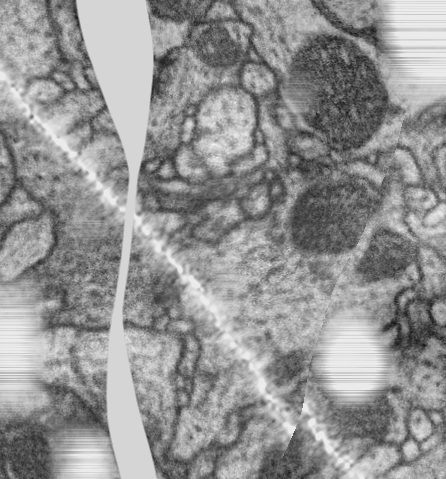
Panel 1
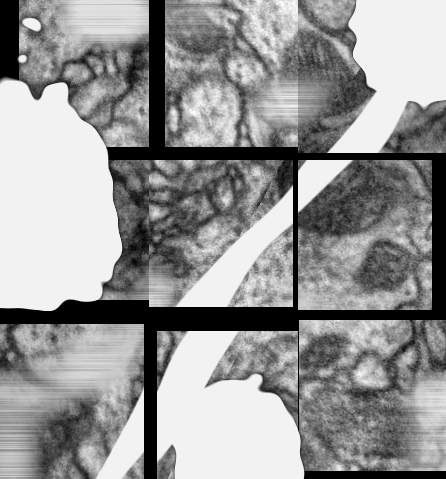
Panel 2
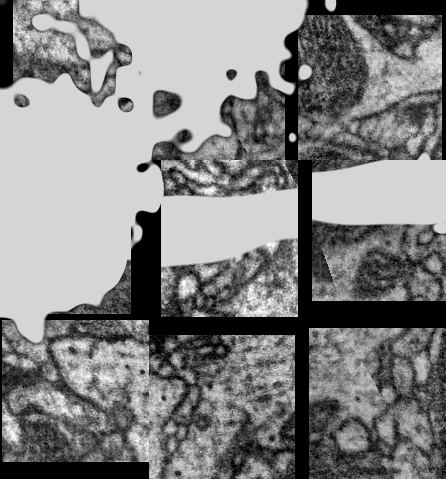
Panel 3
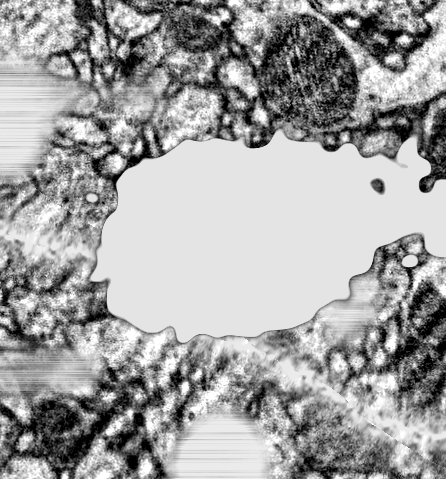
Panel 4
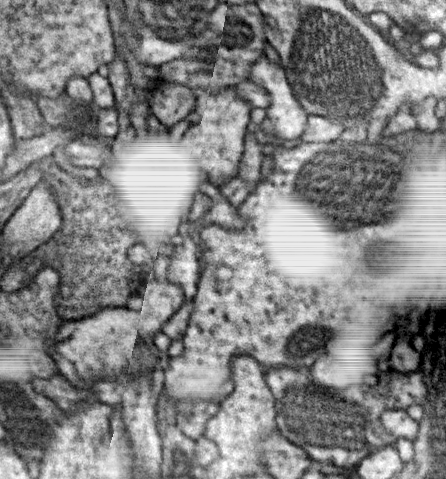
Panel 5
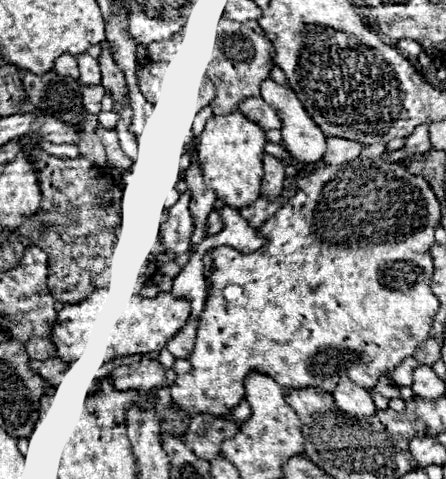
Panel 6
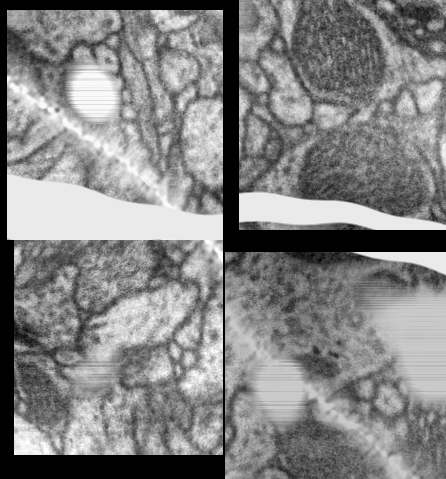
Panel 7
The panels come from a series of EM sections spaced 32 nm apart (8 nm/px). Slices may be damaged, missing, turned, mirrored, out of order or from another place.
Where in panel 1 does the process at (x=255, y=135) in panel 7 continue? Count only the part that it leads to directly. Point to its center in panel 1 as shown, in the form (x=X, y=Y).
(x=259, y=204)

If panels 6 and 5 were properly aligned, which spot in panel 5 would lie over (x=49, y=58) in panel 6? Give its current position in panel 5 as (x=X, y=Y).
(x=59, y=78)

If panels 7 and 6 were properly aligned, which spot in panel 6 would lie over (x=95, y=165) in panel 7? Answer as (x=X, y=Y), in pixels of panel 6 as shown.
(x=49, y=166)

